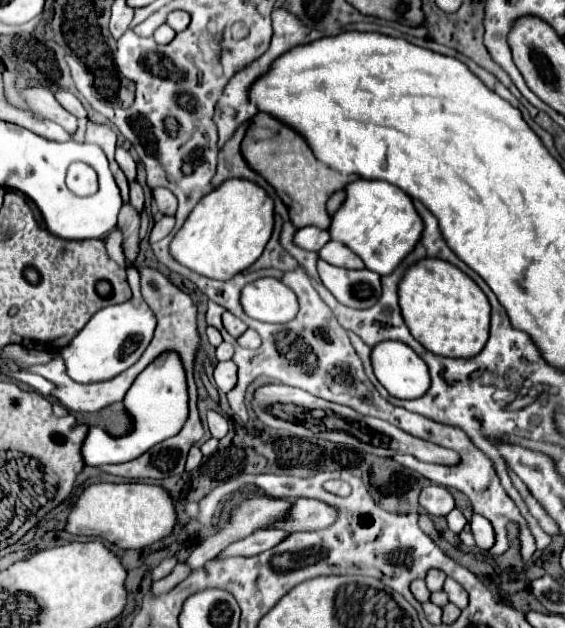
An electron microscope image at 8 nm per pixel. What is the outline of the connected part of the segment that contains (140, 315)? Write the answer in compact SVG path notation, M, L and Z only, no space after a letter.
M128 268L128 282L132 282L132 298L124 304L106 306L98 310L90 322L78 332L78 336L62 348L58 354L66 362L66 370L70 372L70 378L76 382L102 382L118 376L126 368L130 368L146 350L146 346L152 340L156 318L152 310L146 306L146 302L140 296L140 274L136 268Z

